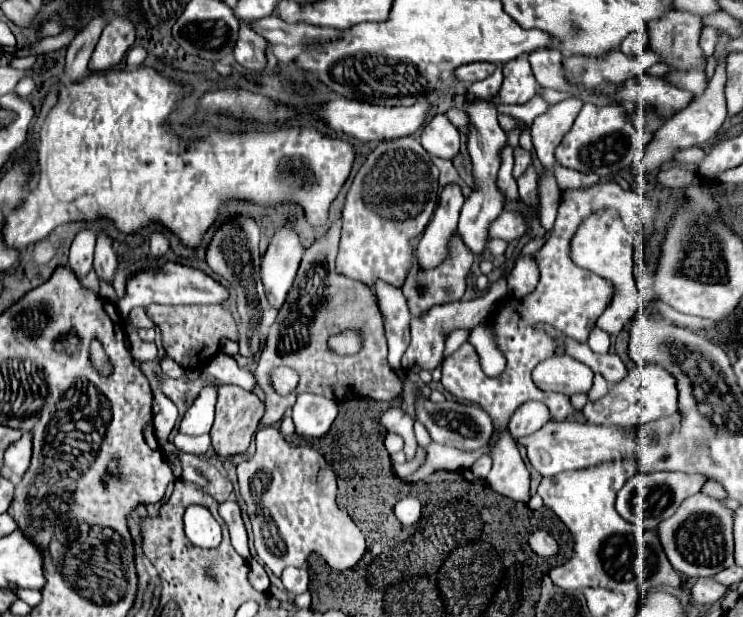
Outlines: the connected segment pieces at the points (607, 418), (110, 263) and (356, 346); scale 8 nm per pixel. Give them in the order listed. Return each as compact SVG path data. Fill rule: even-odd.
M644 364L636 366L628 372L628 376L614 386L610 386L608 394L596 402L588 402L584 406L584 418L592 424L612 424L612 426L642 426L662 416L670 416L678 410L678 390L676 378L662 368L660 364Z
M98 230L96 234L96 252L94 252L94 270L100 278L112 280L116 270L116 254L112 250L112 238L106 230Z
M344 332L340 336L330 338L330 346L340 354L354 354L360 350L360 338L356 332Z

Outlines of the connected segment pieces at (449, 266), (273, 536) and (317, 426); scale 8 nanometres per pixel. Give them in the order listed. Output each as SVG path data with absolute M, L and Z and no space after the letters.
M458 234L458 238L454 238L454 242L450 242L450 246L454 246L454 258L450 258L450 262L442 262L442 266L438 266L434 270L418 270L416 248L414 248L414 262L410 266L410 274L406 276L406 282L402 284L402 292L404 292L404 298L408 302L408 308L410 308L412 316L418 316L418 314L426 312L434 304L456 302L456 300L460 300L464 296L464 292L466 292L466 276L470 274L470 268L474 264L474 254L462 242L460 234Z
M266 426L256 432L256 452L252 458L240 462L236 466L240 496L246 504L246 512L252 522L254 534L254 548L258 552L260 562L270 568L276 576L282 574L286 566L302 568L310 554L320 554L326 564L334 570L348 570L352 568L364 554L366 542L364 534L356 528L356 524L338 510L336 506L336 490L338 490L338 476L330 462L324 456L308 446L290 446L284 436L278 432L276 426Z
M300 394L292 410L296 436L322 438L330 432L336 416L338 406L334 400L328 400L318 394Z

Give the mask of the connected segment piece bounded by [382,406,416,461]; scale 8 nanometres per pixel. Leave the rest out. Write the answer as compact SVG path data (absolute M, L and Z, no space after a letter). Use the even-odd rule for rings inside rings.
M392 406L384 412L382 416L382 424L390 430L390 432L396 432L404 438L404 452L406 452L407 461L411 461L416 452L416 438L414 438L414 432L412 432L412 416L404 414L398 406Z

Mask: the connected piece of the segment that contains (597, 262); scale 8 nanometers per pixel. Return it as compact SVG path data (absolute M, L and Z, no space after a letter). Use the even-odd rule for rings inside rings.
M612 210L592 214L578 228L572 240L570 256L580 268L586 268L602 278L608 278L616 286L616 296L612 298L606 312L598 318L596 326L610 336L618 336L624 330L624 326L630 324L640 312L640 300L638 300L638 290L634 282L634 244L632 244L630 232L624 228L620 218Z

